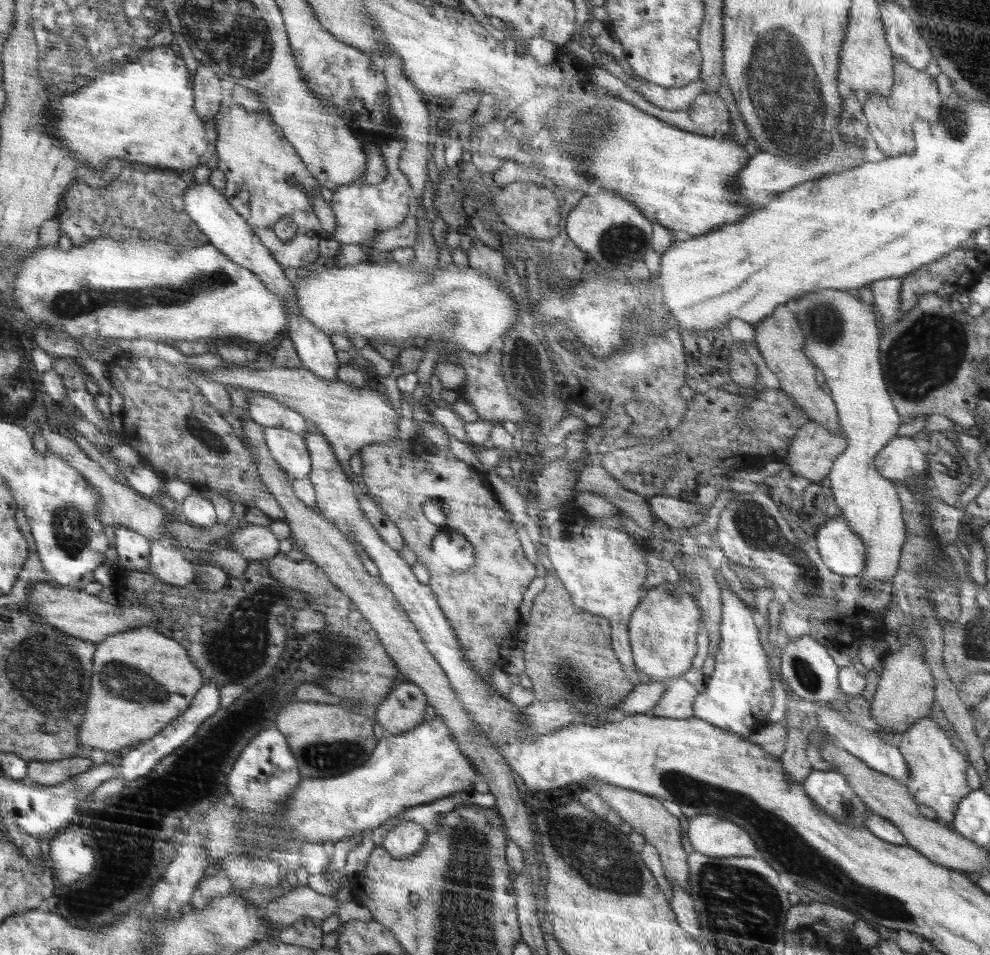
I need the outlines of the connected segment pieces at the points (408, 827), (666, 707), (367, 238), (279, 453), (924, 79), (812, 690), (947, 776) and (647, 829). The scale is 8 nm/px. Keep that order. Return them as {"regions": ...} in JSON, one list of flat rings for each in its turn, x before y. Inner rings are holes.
{"regions":[[[414,821,396,823,381,840,384,847,393,857,404,858,416,854,424,839,427,830]],[[683,676,677,677,670,681,670,686,653,706,651,714,672,719,690,719,693,717,693,704,698,694,698,690]],[[398,138,379,146,379,152,384,156,385,164,388,166,388,176,380,184,348,184,333,191,329,206,336,217,336,227,334,234,324,231,324,237,338,241,340,245,372,243,378,234,395,228,405,220,412,190,406,176,398,169,397,162,404,145,402,138]],[[265,427,264,438,272,459,290,478,306,478,312,470,312,454,305,437,282,427]],[[894,59,894,80,888,96,868,93,863,113,868,121,868,134,887,157,911,153,915,149,913,122,924,119,937,123,943,99,938,93,935,78,926,71,916,70,908,63]],[[799,636,788,641,781,655,781,677,792,693,810,702,826,703,834,700,840,688,840,670,823,644,811,636]],[[930,717,920,718,906,733,900,734,899,753,909,768,909,777,900,780,906,786,915,803,926,805,937,812,940,821,949,826,957,812,957,804,972,792,966,780,966,768,970,766,965,757]],[[598,782,598,790,600,790,602,801,610,805,623,821,628,822,634,828,634,832,638,832,646,839,646,842,656,848,668,882,688,890,690,888,690,884,688,884,688,866,686,866,686,852,682,850,682,844,680,844,682,842,680,820,674,818,672,814,668,814,664,810,664,806,658,802,658,799,651,795,616,788,616,786,610,786,610,784,604,784,603,782]]]}

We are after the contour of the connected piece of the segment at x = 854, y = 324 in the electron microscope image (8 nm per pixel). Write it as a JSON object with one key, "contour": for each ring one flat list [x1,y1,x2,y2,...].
{"contour":[[836,289,810,292,806,296,792,299,796,306,796,320,808,342,803,352,824,374,826,384,830,387,832,400,837,408,839,424,847,436,848,446,833,462,829,472,831,491,835,503,857,535,865,544,865,567,860,571,860,583,873,588,878,582,892,581,899,567,901,550,906,542,906,527,902,519,902,505,891,480,884,478,874,466,874,459,896,435,901,421,897,407,888,394,882,367,879,361,879,344,881,332,876,327,876,316,873,306,862,301,856,293]]}

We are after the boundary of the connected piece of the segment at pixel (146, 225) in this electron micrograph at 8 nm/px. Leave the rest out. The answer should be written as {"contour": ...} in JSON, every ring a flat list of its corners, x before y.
{"contour":[[128,163,108,187,94,189,87,182,76,181,66,192,66,211,60,212,56,219,61,223,61,234,66,234,73,246,90,243,98,237,112,237,116,241,158,239,174,247,192,249,209,244,209,238,185,212,184,195,188,188,188,182,178,174,136,170]]}

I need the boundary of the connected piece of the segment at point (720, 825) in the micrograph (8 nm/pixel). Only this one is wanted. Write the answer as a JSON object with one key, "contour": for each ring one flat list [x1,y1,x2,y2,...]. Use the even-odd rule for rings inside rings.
{"contour":[[712,814,687,820,686,838,689,849,706,856,758,856,753,840,744,828]]}

